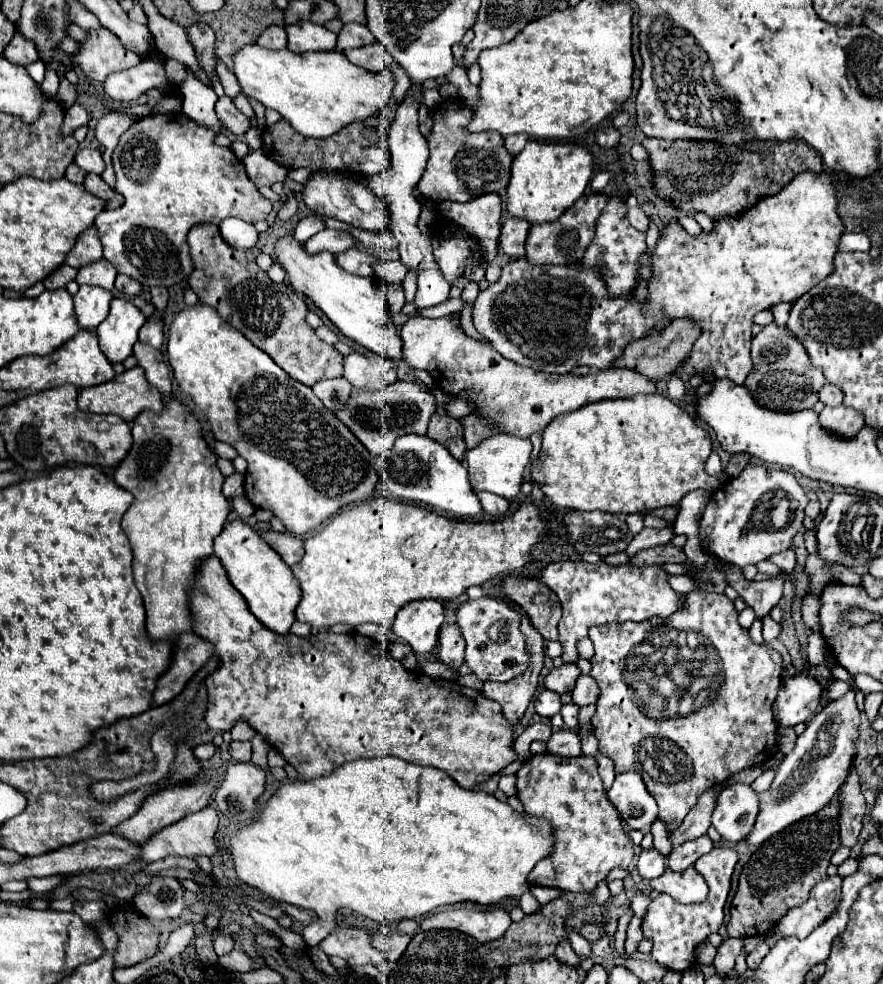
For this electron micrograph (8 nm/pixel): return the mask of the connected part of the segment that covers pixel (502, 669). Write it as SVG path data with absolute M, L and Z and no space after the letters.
M492 597L466 601L456 609L456 625L466 641L466 665L480 681L508 681L524 671L528 657L520 635L520 615Z

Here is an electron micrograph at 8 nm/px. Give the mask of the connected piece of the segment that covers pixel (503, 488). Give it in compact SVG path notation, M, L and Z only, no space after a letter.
M498 433L492 439L486 439L478 447L470 449L466 453L466 463L474 491L488 491L504 499L516 497L520 493L524 467L530 463L530 453L532 453L532 443L528 439L508 433Z

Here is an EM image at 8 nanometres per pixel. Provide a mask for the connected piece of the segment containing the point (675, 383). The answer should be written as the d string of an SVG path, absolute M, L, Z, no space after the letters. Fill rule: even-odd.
M674 370L667 385L667 394L672 401L684 402L686 389L683 381Z

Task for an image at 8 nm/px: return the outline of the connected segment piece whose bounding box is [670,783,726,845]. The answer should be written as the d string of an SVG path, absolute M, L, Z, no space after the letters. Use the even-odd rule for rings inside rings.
M716 783L698 797L696 807L692 807L692 811L686 815L684 823L670 831L672 845L682 845L686 841L692 841L696 837L706 835L706 829L710 827L712 811L714 811L714 807L718 803L718 795L722 793L724 787L726 787L726 783Z

